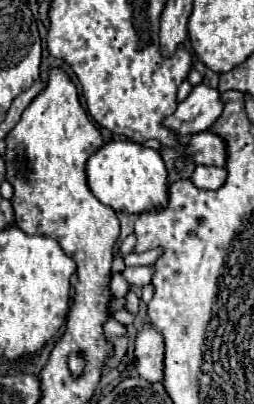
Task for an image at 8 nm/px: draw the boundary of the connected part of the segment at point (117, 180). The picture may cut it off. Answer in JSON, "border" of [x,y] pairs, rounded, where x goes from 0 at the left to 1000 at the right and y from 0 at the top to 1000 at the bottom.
{"border":[[[429,349],[343,394],[343,458],[406,502],[476,527],[563,527],[657,507],[657,423],[610,369],[524,349]]]}

